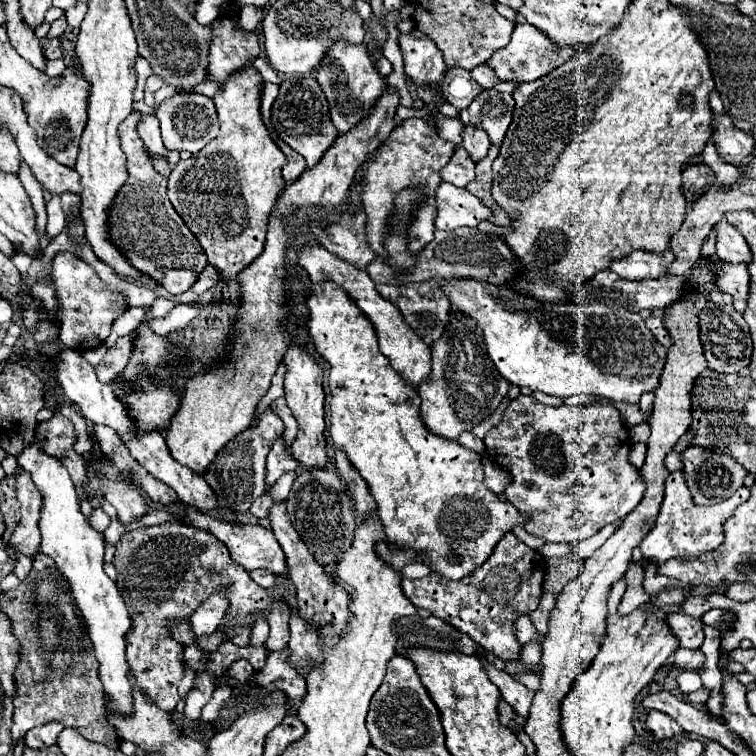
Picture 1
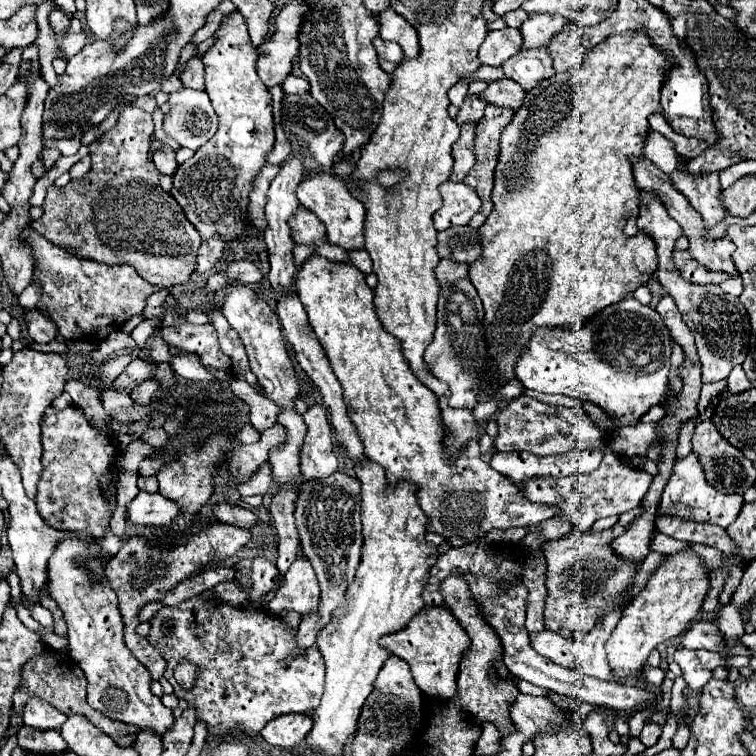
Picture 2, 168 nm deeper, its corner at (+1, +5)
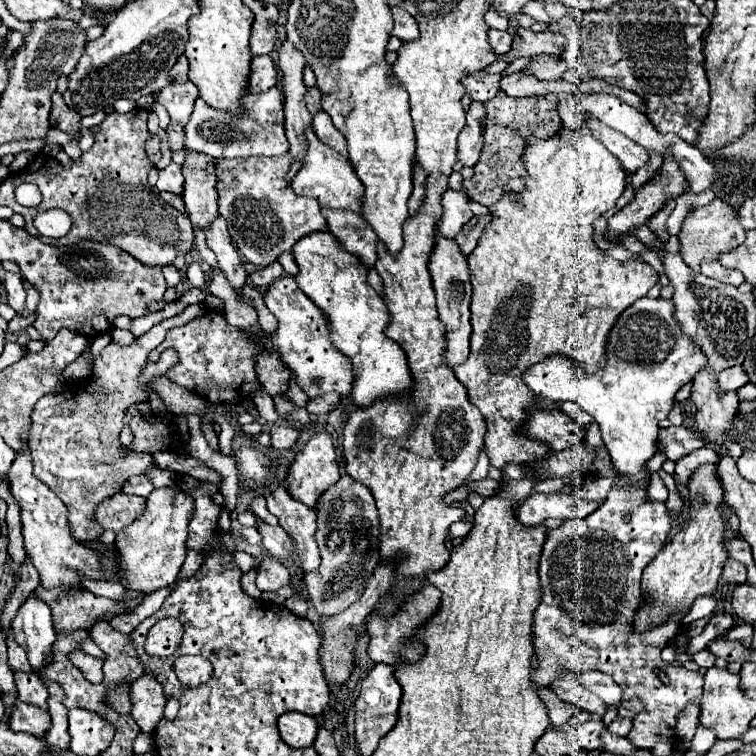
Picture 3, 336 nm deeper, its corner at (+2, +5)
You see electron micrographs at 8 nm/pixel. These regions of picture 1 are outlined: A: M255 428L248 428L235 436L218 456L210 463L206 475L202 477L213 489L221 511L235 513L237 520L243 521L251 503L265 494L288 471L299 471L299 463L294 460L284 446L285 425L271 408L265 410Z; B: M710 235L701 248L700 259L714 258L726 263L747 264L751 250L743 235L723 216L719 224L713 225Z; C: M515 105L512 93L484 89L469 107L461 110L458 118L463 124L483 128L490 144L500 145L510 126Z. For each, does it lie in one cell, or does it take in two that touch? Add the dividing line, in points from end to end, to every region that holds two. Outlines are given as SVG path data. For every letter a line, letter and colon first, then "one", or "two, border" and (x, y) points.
A: two, border (282, 438), (279, 437), (270, 446), (265, 457), (263, 481), (267, 490)
B: two, border (716, 225), (714, 227), (716, 231), (716, 239), (714, 241), (716, 246), (715, 256)
C: one

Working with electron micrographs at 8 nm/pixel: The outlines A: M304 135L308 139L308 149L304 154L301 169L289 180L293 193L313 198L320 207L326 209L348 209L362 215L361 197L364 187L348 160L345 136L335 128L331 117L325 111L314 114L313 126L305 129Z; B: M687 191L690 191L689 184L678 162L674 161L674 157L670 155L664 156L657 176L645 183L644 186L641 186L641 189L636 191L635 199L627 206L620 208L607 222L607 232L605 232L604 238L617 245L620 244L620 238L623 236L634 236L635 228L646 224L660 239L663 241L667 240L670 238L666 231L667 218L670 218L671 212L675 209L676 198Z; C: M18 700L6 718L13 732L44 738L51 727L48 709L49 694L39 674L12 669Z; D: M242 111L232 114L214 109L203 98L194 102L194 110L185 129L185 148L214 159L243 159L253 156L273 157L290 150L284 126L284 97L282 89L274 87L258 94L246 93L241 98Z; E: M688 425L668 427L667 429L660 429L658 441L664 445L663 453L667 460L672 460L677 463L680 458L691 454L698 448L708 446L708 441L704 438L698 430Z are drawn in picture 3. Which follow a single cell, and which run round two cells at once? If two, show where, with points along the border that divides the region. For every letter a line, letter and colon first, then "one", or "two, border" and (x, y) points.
A: two, border (313, 126), (314, 133), (321, 141), (336, 152), (347, 156)
B: two, border (674, 200), (671, 199), (655, 213), (646, 222), (647, 224)
C: two, border (18, 700), (20, 699), (46, 710)
D: one
E: one

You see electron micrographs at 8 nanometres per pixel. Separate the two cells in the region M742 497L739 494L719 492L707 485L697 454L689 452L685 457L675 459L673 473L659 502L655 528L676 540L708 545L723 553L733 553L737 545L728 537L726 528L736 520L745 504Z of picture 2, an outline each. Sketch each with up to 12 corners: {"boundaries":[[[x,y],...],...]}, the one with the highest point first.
{"boundaries":[[[697,454],[675,459],[657,515],[726,529],[739,494],[707,485]],[[658,516],[658,532],[676,540],[733,553],[726,529],[713,524]]]}

